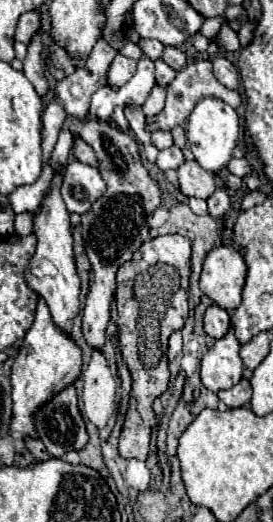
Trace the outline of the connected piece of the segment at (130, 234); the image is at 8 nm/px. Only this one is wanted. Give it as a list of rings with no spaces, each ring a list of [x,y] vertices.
[[[87,116],[85,120],[69,120],[65,118],[65,126],[79,138],[83,138],[97,154],[99,158],[99,172],[107,184],[107,192],[93,204],[93,208],[81,216],[81,228],[83,228],[83,238],[85,238],[85,250],[87,256],[91,260],[91,268],[93,268],[93,282],[91,282],[91,290],[87,294],[87,302],[83,308],[83,336],[87,340],[87,344],[91,348],[101,350],[105,344],[105,328],[109,322],[109,302],[111,296],[115,292],[115,272],[123,262],[129,262],[133,252],[145,242],[149,240],[149,216],[153,214],[153,210],[161,204],[161,192],[159,186],[155,184],[155,180],[149,176],[147,168],[141,162],[139,156],[139,144],[131,134],[125,134],[123,130],[119,130],[117,126],[97,120],[95,116]]]

